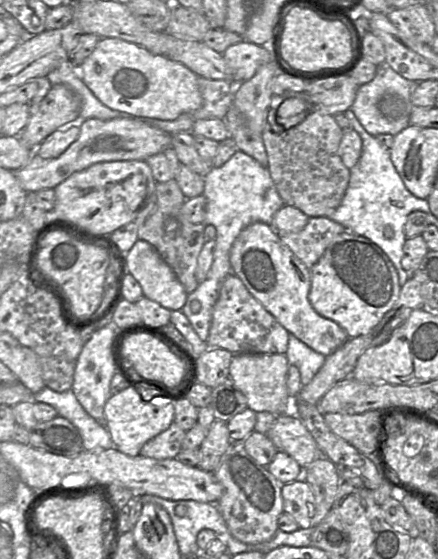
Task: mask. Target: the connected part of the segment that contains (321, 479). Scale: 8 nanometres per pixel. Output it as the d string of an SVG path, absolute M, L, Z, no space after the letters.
M328 458L314 460L303 469L301 478L307 482L315 497L313 525L318 525L333 508L339 487L337 466Z

